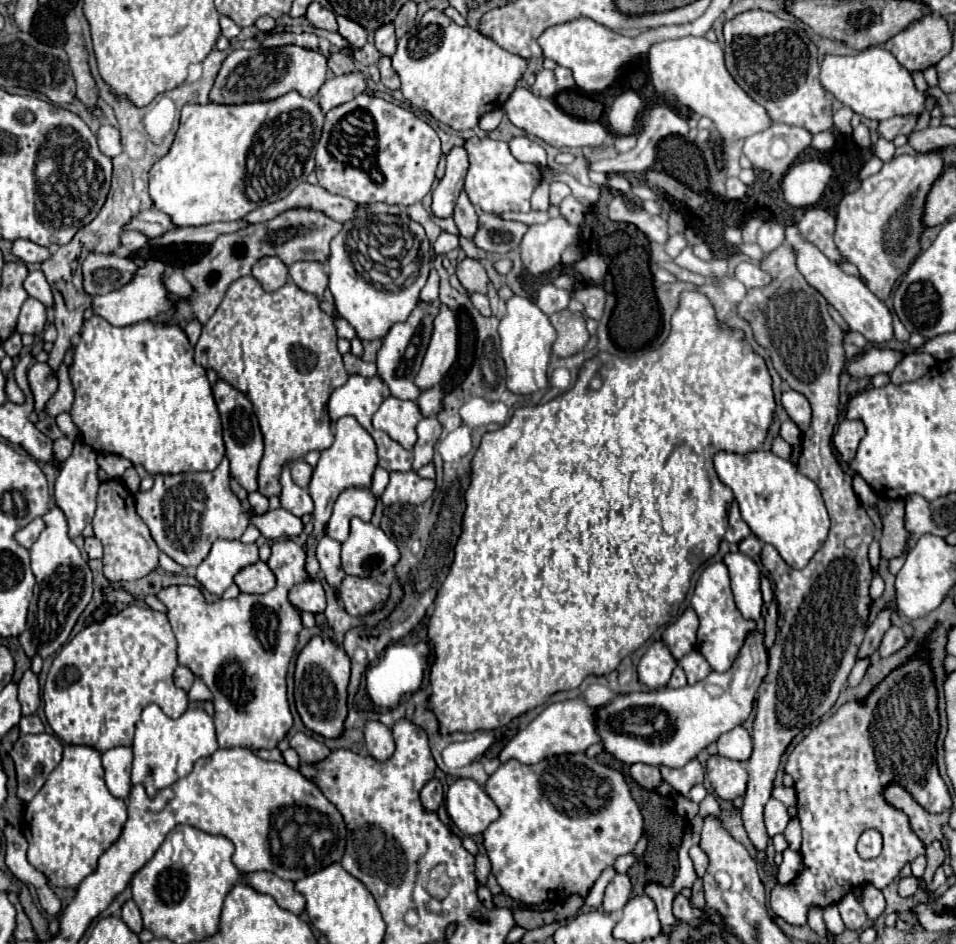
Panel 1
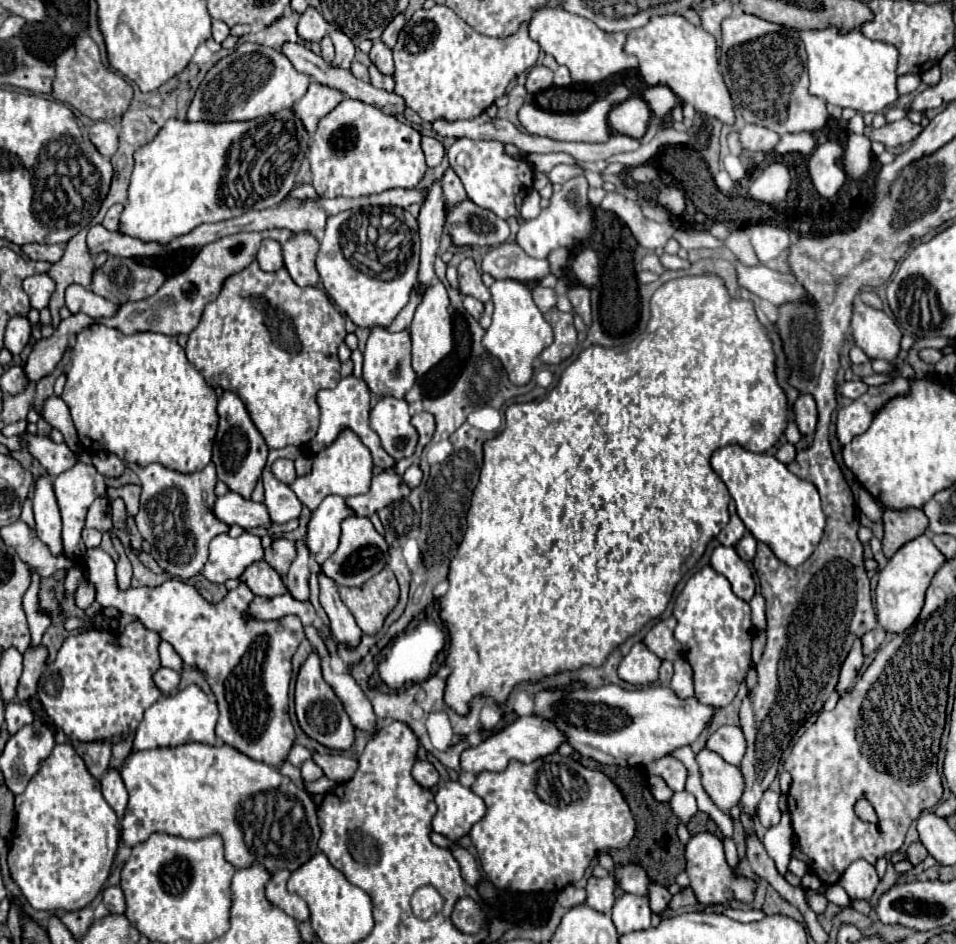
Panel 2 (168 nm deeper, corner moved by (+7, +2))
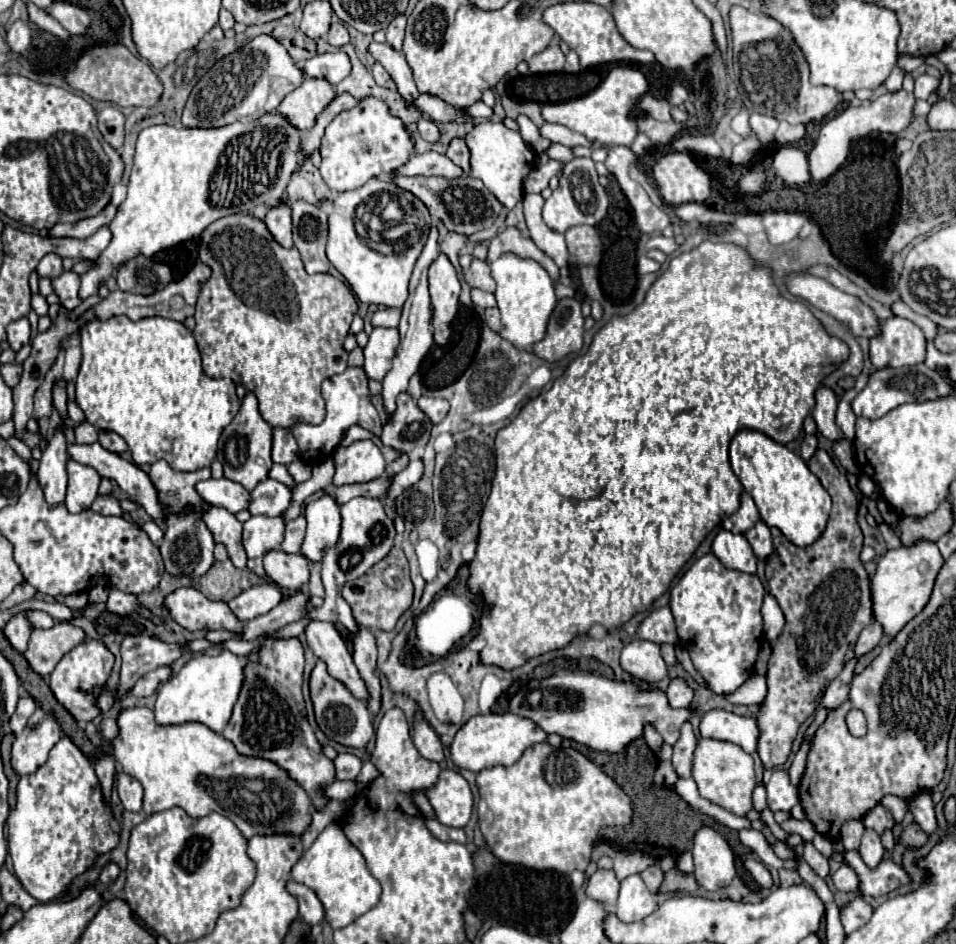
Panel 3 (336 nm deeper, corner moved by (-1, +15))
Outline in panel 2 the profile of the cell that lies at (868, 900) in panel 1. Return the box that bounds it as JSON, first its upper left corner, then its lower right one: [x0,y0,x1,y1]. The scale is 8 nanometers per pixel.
[840,860,878,900]

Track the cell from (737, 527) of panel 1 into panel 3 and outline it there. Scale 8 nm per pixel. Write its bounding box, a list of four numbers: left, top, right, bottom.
[724,493,760,533]

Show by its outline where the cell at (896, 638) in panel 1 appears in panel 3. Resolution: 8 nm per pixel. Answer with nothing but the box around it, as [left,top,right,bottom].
[854,621,882,659]

